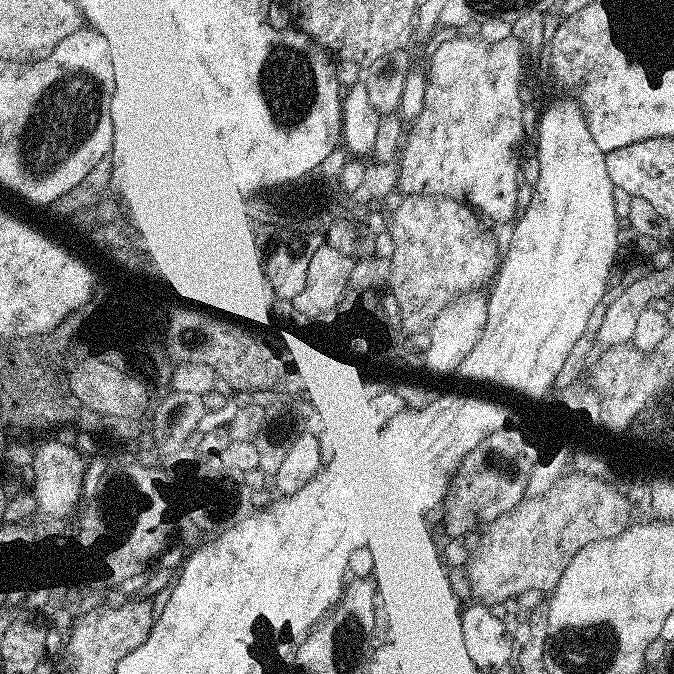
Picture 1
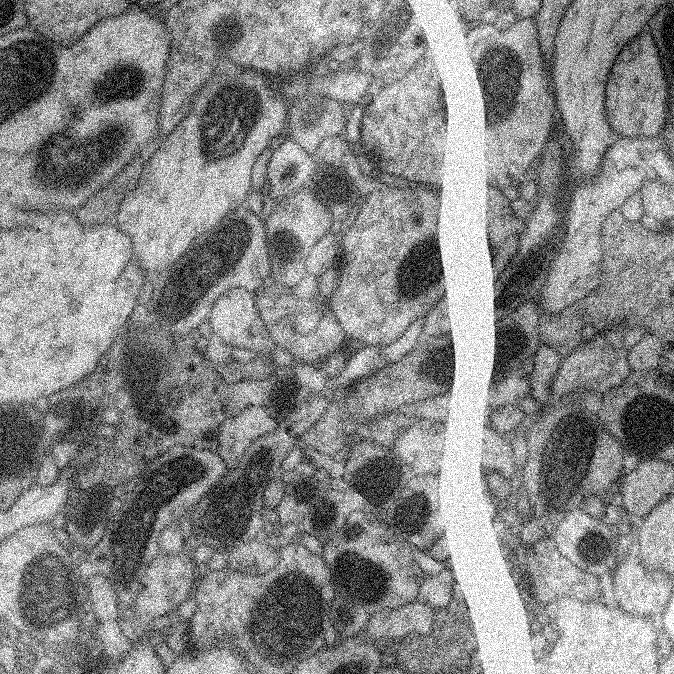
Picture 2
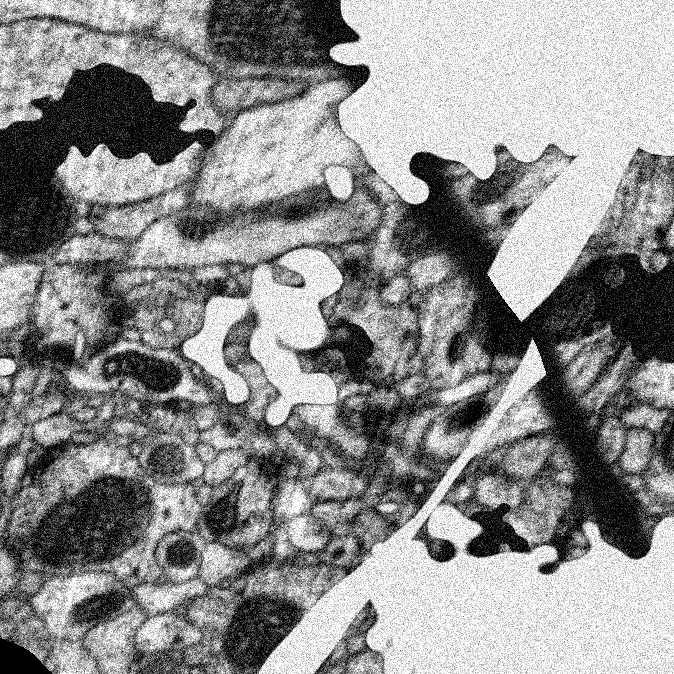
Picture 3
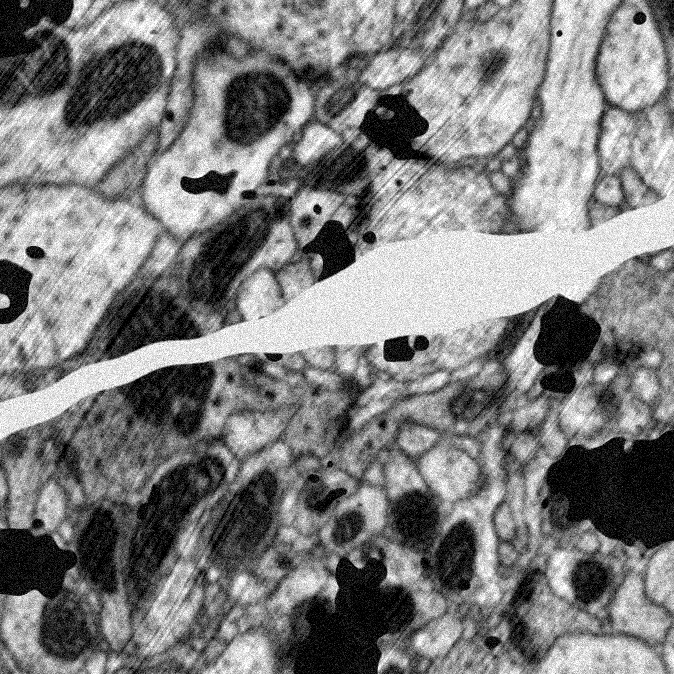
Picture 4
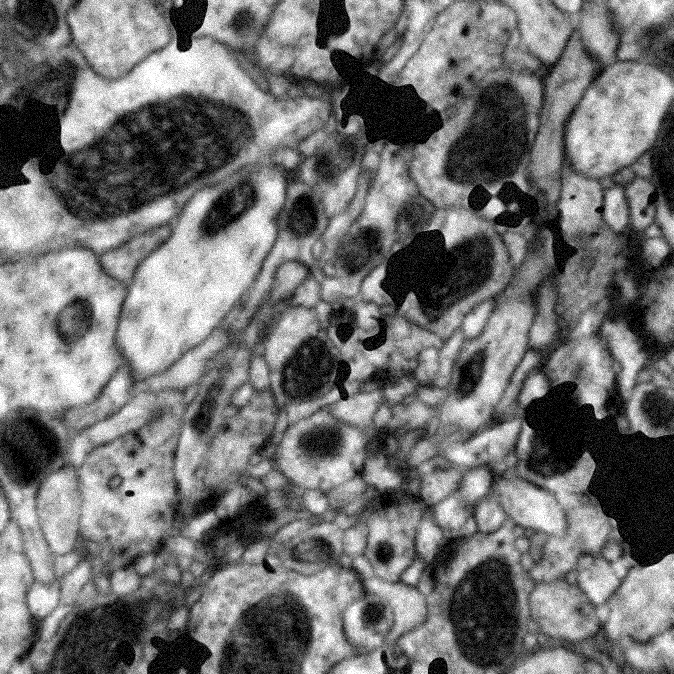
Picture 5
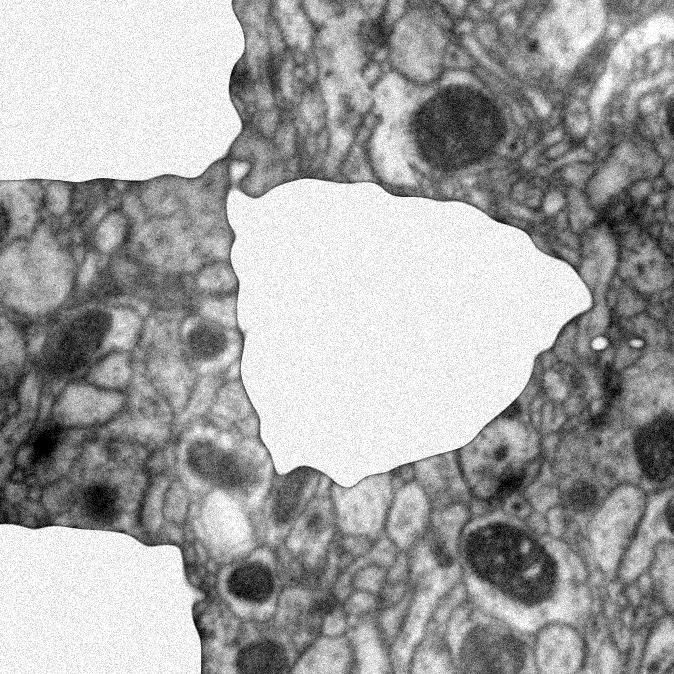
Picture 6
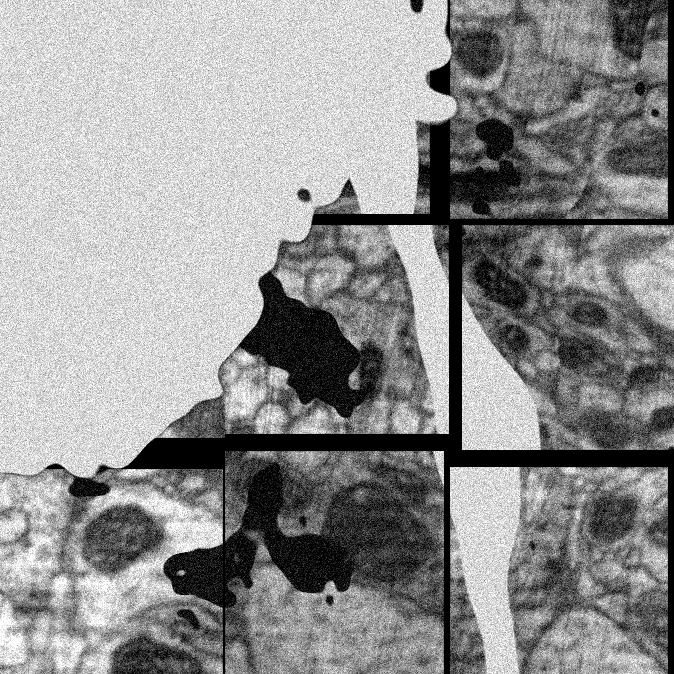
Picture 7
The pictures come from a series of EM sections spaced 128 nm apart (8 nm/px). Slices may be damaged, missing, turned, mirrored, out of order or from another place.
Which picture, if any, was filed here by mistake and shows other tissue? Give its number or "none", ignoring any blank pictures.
6

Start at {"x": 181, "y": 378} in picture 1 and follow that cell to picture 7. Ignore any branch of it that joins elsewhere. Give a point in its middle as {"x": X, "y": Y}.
{"x": 405, "y": 422}

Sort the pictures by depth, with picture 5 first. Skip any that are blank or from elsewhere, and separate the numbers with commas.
5, 3, 2, 4, 7, 1

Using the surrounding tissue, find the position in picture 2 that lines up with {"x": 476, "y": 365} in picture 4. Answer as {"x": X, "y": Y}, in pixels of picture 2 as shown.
{"x": 434, "y": 322}

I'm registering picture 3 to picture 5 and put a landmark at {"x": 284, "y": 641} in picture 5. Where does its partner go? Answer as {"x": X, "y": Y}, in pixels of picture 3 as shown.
{"x": 108, "y": 533}

